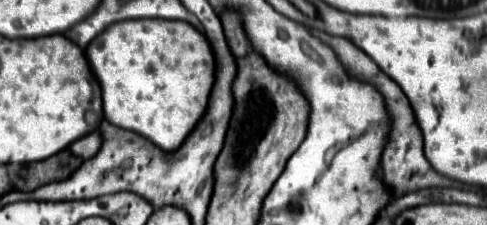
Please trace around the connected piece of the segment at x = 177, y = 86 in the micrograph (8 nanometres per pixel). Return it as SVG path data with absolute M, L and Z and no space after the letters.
M158 18L116 22L114 26L108 26L102 34L98 34L94 42L90 42L86 56L94 76L102 86L104 118L118 128L132 130L148 138L166 152L178 150L184 138L206 112L210 90L216 80L216 58L208 38L188 22Z

